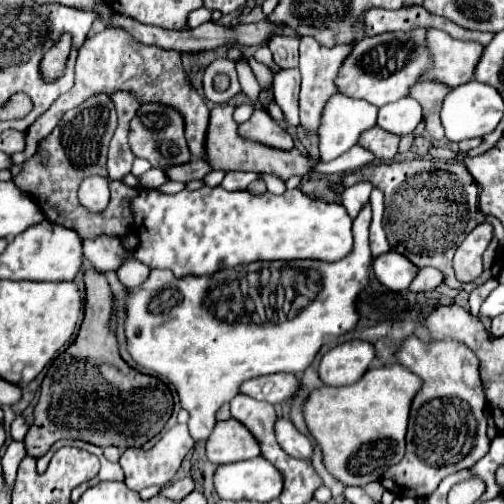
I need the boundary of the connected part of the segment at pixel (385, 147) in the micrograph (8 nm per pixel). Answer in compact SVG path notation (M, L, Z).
M378 126L370 128L362 138L358 138L358 146L370 150L376 156L376 160L382 160L382 162L388 162L396 156L398 142L400 142L398 136L390 132L382 132Z

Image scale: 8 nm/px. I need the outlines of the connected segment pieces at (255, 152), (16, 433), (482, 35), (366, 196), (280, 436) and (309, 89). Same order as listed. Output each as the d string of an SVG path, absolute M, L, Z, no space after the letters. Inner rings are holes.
M220 104L212 108L210 114L210 126L206 130L206 162L212 166L212 170L252 170L252 172L268 172L268 174L278 174L280 178L288 180L290 176L304 176L314 170L314 166L320 162L318 158L304 156L300 150L292 148L290 152L268 148L258 142L250 142L240 138L238 134L238 124L234 122L234 106Z
M18 416L18 418L12 422L10 434L12 434L12 438L14 438L14 440L22 440L26 432L28 432L28 424L26 424L26 420L24 420L22 416Z
M406 6L406 8L398 8L398 10L372 8L370 12L364 14L364 34L366 36L376 36L382 32L396 32L396 30L418 30L418 28L424 28L424 30L438 28L458 40L474 40L480 44L488 44L494 36L492 32L470 32L466 28L460 28L458 24L450 22L448 18L430 14L424 6Z
M356 184L354 188L346 188L342 190L342 202L344 202L344 208L348 210L348 214L352 218L356 218L358 210L368 204L370 200L370 192L372 192L372 186L370 184Z
M278 418L274 424L274 432L276 432L276 440L282 446L282 450L294 458L310 458L314 452L312 440L308 436L304 436L302 432L296 430L296 426L286 420L286 418Z
M312 36L300 38L300 72L302 72L302 90L300 90L300 126L314 132L320 124L320 112L326 100L336 94L334 78L342 66L342 60L348 56L350 44L324 48Z

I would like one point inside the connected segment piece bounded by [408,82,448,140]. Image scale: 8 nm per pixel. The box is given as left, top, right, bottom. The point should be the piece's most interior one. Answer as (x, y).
(430, 94)

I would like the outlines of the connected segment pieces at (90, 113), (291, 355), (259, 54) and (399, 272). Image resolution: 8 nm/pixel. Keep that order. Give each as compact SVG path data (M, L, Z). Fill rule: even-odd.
M88 98L82 106L68 110L58 126L48 134L40 144L36 154L24 162L24 170L14 178L16 186L24 192L28 192L46 220L76 230L82 238L94 238L98 234L112 234L122 236L132 228L134 216L130 210L130 200L138 190L126 186L126 184L110 184L112 200L104 212L88 212L78 202L78 184L82 178L98 174L108 176L106 172L106 152L110 138L116 128L116 110L112 108L112 102L106 98Z
M370 204L362 208L362 212L358 214L358 218L353 220L352 232L354 245L352 252L338 260L338 262L320 262L320 260L292 260L292 262L252 262L252 264L238 264L234 268L226 268L220 270L212 276L186 276L186 278L176 278L170 270L150 270L150 276L146 278L146 282L142 282L142 286L138 288L126 288L126 320L124 320L124 332L126 332L126 342L128 342L128 352L134 358L136 364L140 364L142 368L150 370L152 374L160 374L164 378L168 378L178 396L180 396L180 404L182 408L186 408L189 414L188 428L190 436L194 440L206 440L212 433L216 423L216 412L226 400L232 400L238 392L238 386L244 380L256 378L256 376L266 376L266 374L276 374L276 372L288 372L288 374L302 374L306 370L306 366L314 360L316 352L322 346L324 336L342 336L346 332L350 332L356 322L358 322L358 312L354 308L356 296L360 294L360 290L364 290L364 286L368 284L368 266L372 262L372 254L368 248L368 226L372 220L372 210Z
M260 46L256 52L254 52L254 56L256 56L256 60L258 62L262 62L262 64L266 64L272 72L278 72L280 68L274 64L274 60L272 60L272 56L268 56L268 46Z
M394 250L374 258L372 270L374 270L374 276L378 278L378 282L394 292L406 290L418 272L418 268L408 258L404 258L402 254L398 254Z

